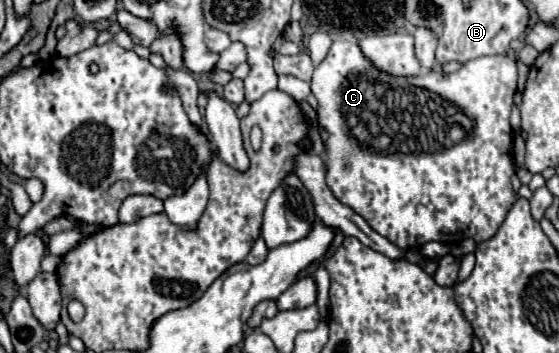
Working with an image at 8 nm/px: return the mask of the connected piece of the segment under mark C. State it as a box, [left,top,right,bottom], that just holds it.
[311,42,517,250]

